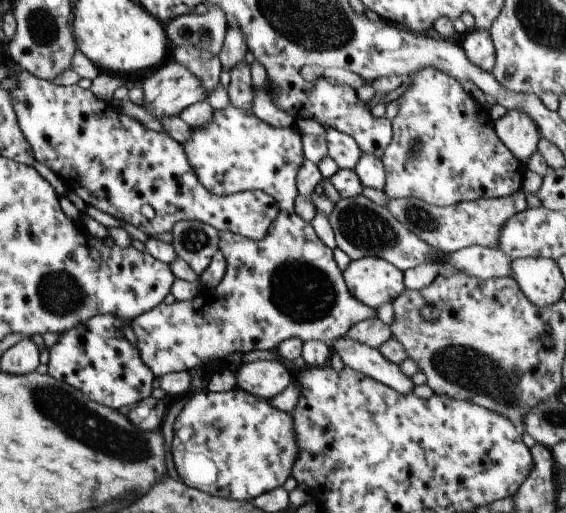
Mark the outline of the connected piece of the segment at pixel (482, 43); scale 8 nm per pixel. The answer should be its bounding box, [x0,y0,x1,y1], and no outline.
[463,29,496,73]

